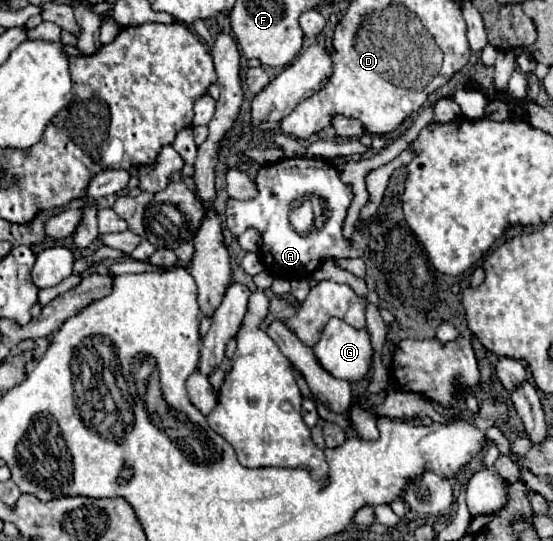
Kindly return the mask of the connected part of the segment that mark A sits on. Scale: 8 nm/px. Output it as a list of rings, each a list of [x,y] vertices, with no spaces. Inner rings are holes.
[[[293,157],[293,159],[281,159],[281,161],[277,161],[277,163],[273,163],[273,165],[261,165],[259,167],[259,171],[257,171],[257,177],[255,177],[255,185],[257,185],[257,197],[253,197],[253,199],[247,199],[247,201],[240,201],[236,199],[228,199],[227,208],[226,208],[226,226],[233,233],[235,237],[238,237],[249,227],[253,227],[253,229],[257,229],[259,233],[261,233],[261,237],[263,237],[263,243],[261,243],[261,257],[263,257],[263,263],[265,263],[265,269],[273,275],[273,277],[283,277],[283,279],[301,279],[301,277],[305,277],[305,275],[311,275],[325,259],[329,259],[329,257],[361,257],[363,255],[363,251],[365,251],[365,247],[367,247],[367,231],[357,231],[355,233],[355,237],[353,237],[353,243],[349,243],[349,241],[345,241],[343,239],[343,221],[345,221],[345,217],[347,217],[347,209],[349,209],[349,205],[351,205],[351,201],[353,201],[353,191],[351,191],[351,185],[347,185],[347,183],[343,183],[341,179],[339,179],[339,175],[337,175],[337,167],[335,165],[331,165],[331,163],[327,163],[327,161],[315,161],[315,159],[307,159],[307,157]],[[301,197],[305,197],[305,199],[309,199],[311,203],[313,203],[313,211],[315,211],[315,223],[313,223],[313,229],[309,231],[309,233],[303,233],[303,235],[299,235],[293,227],[291,227],[291,223],[289,223],[289,211],[291,211],[291,207],[293,207],[293,201],[295,199],[301,199]]]

